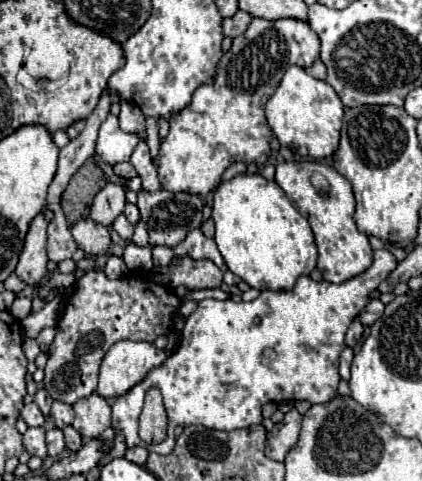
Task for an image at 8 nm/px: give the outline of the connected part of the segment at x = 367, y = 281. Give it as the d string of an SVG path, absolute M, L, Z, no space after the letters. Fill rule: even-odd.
M376 250L376 252L374 252L374 262L372 262L372 266L370 266L364 274L360 274L360 276L356 276L356 278L352 278L352 280L346 280L346 282L342 282L342 284L332 284L332 282L326 282L326 280L314 282L312 278L302 276L302 278L298 278L298 282L296 282L296 286L294 286L292 292L260 292L260 296L258 296L256 300L252 300L252 302L238 302L238 304L232 302L232 300L202 300L202 302L198 302L198 308L188 316L188 320L186 320L186 324L184 324L182 340L180 340L180 346L176 348L176 352L170 354L170 356L164 360L162 366L150 370L142 382L138 382L136 386L132 386L126 394L118 396L118 410L116 410L116 414L112 412L112 428L114 428L114 424L116 424L116 430L124 436L124 442L126 442L128 448L132 448L132 446L142 446L142 440L140 440L140 436L138 436L138 418L140 418L140 412L142 412L142 406L144 406L144 394L146 394L146 390L148 390L150 386L160 388L160 392L162 392L162 396L164 396L164 408L166 408L166 414L168 414L168 436L166 436L166 440L160 442L160 444L148 444L148 446L146 446L150 452L156 452L156 454L170 454L170 452L172 452L174 426L190 426L190 424L194 424L194 426L204 426L204 428L212 428L212 430L228 430L228 432L230 432L230 430L238 430L238 428L248 428L248 426L252 426L252 424L260 424L260 422L262 422L260 410L262 410L262 406L264 406L266 402L284 402L284 400L286 400L286 402L308 400L308 402L312 402L312 404L326 404L326 402L330 402L330 400L336 396L336 392L338 392L338 382L340 382L338 358L340 358L340 354L342 354L342 350L344 350L344 336L346 336L346 330L348 330L348 326L352 324L352 320L358 316L358 312L370 302L370 294L372 294L374 290L378 290L378 284L380 284L384 278L390 276L390 272L396 268L396 264L398 264L398 260L394 258L394 254L392 254L390 250ZM254 318L260 318L260 324L254 324Z

